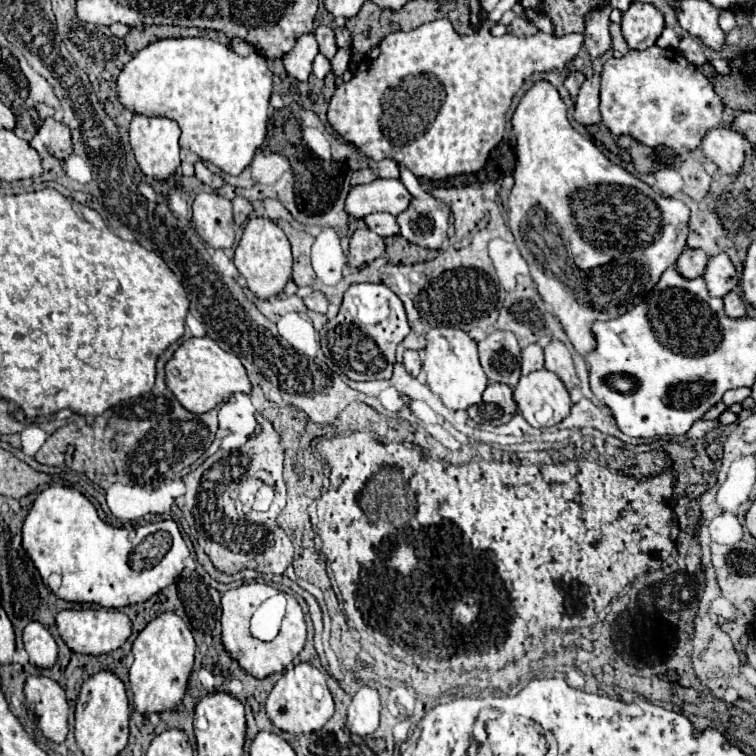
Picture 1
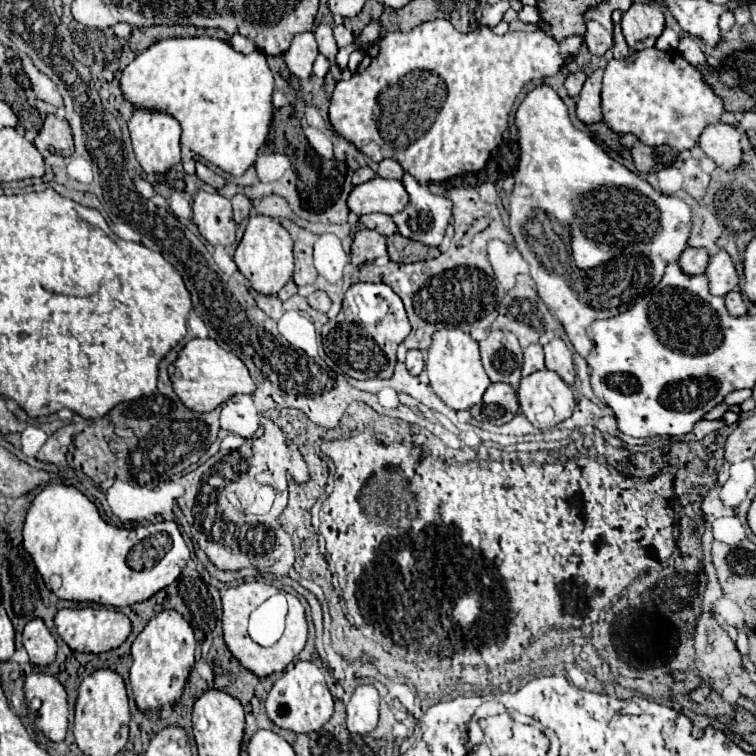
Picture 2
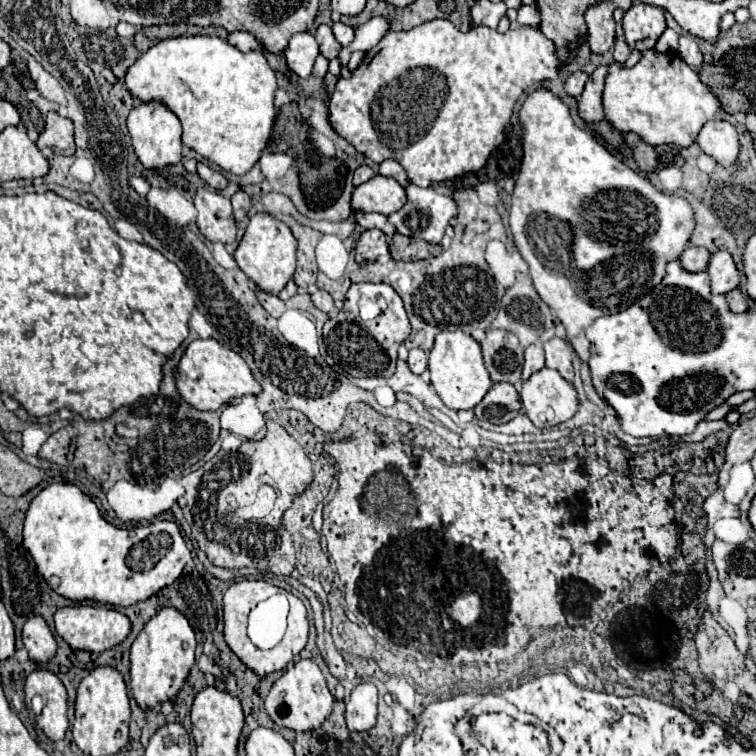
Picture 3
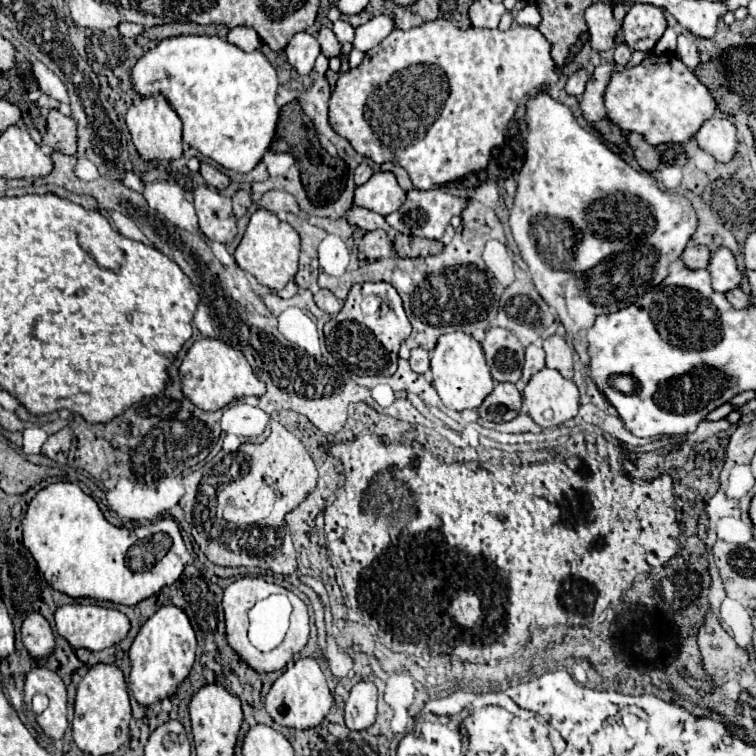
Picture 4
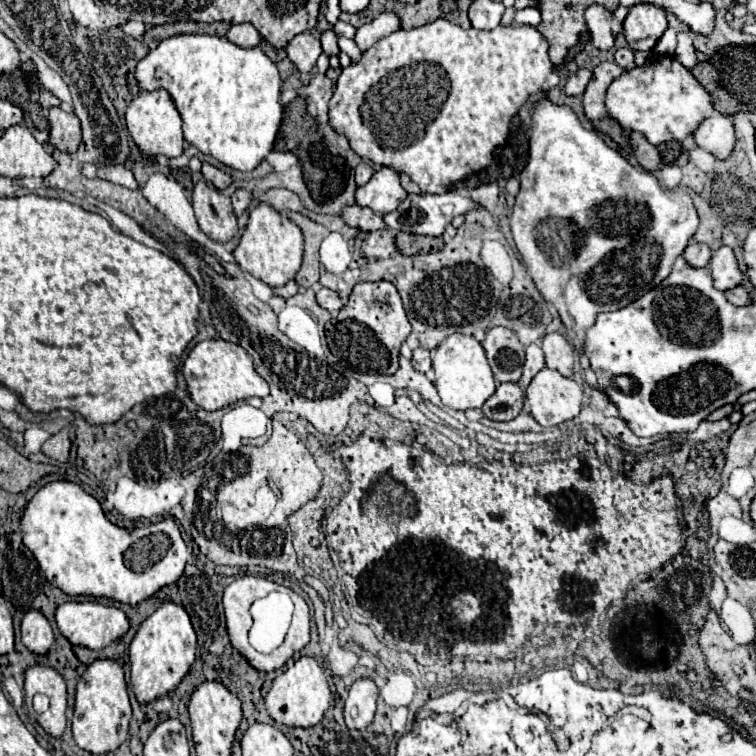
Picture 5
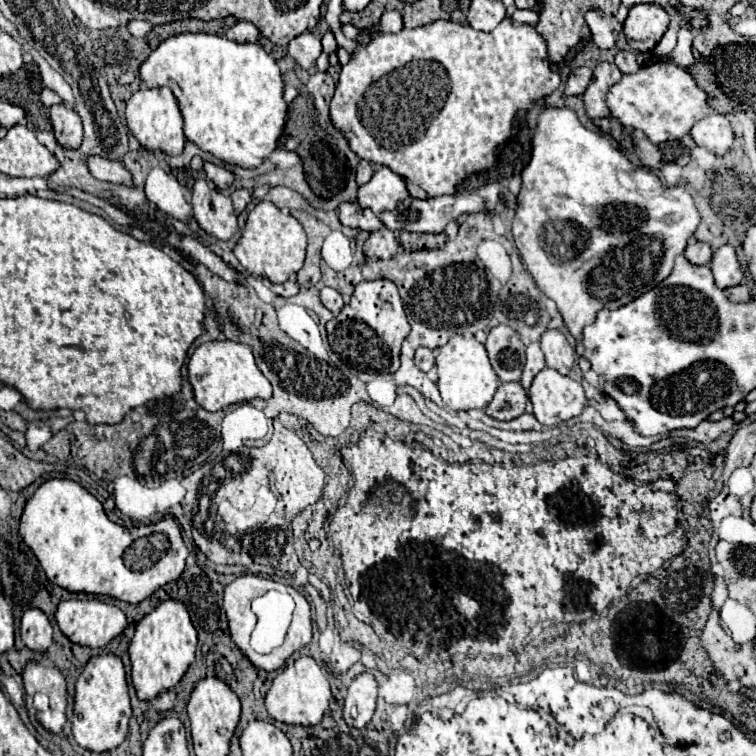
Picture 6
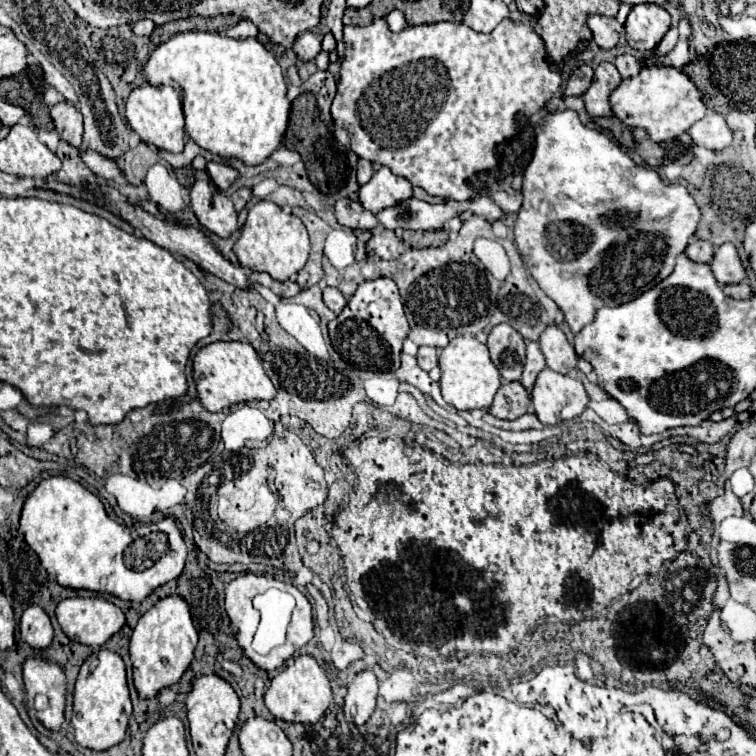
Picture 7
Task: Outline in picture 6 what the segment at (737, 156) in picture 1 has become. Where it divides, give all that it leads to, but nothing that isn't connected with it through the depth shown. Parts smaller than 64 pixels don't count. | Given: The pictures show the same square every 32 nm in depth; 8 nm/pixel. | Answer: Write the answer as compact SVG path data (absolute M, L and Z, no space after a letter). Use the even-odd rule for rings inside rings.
M712 112L704 120L700 120L690 134L698 146L714 152L716 156L724 156L734 142L734 132L728 118L718 112Z

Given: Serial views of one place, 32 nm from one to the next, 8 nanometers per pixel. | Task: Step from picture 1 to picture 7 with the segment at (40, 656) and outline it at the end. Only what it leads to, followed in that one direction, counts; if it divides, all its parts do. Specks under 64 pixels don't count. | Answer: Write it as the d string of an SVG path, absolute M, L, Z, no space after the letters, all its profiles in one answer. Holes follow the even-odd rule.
M40 606L26 608L20 620L20 634L30 648L46 650L52 642L52 624L48 614Z

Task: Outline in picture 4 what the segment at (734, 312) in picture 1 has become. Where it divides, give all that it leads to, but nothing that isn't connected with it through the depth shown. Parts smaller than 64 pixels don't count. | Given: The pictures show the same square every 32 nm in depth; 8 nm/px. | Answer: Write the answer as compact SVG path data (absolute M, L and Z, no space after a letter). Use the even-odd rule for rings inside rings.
M734 288L734 290L726 292L726 298L732 304L732 308L736 308L736 310L748 306L748 294L742 288Z

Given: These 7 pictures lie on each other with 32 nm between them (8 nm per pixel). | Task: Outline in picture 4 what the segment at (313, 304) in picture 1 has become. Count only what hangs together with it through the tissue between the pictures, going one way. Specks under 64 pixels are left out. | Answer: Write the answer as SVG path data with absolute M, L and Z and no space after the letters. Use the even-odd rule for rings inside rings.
M316 290L314 302L320 310L324 310L328 314L336 314L340 310L340 302L336 300L336 296L330 290Z

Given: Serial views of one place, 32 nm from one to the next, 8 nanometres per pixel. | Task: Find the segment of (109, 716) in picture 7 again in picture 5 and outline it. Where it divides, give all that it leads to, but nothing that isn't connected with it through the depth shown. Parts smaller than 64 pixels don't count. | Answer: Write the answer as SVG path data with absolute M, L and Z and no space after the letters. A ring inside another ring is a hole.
M96 660L88 666L84 676L76 686L76 704L72 718L74 742L90 754L114 752L128 738L128 724L132 718L132 708L128 700L124 670L114 660Z

